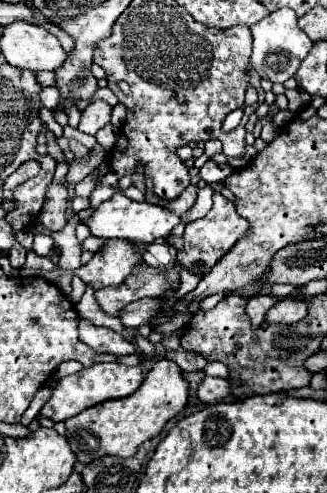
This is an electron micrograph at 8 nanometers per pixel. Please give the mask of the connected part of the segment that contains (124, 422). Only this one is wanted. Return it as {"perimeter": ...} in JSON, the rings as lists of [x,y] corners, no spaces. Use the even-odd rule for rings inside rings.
{"perimeter":[[[163,358],[153,364],[153,368],[147,372],[145,380],[133,394],[117,400],[99,402],[83,410],[81,414],[69,418],[65,422],[67,426],[65,436],[81,464],[89,464],[107,454],[129,458],[135,456],[137,448],[145,440],[157,436],[173,416],[183,412],[187,396],[189,396],[189,382],[183,378],[181,368],[173,360]]]}

